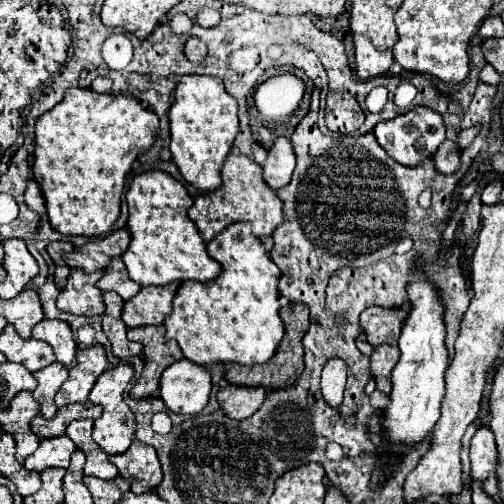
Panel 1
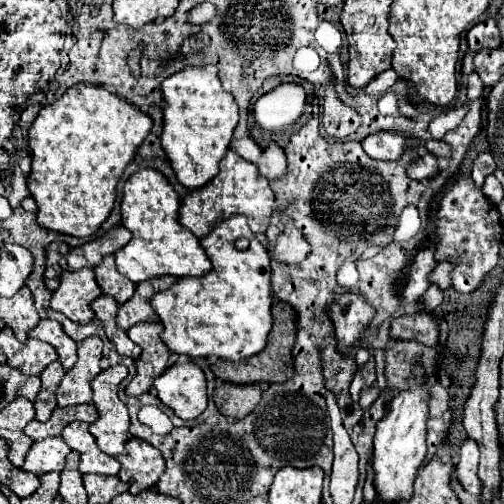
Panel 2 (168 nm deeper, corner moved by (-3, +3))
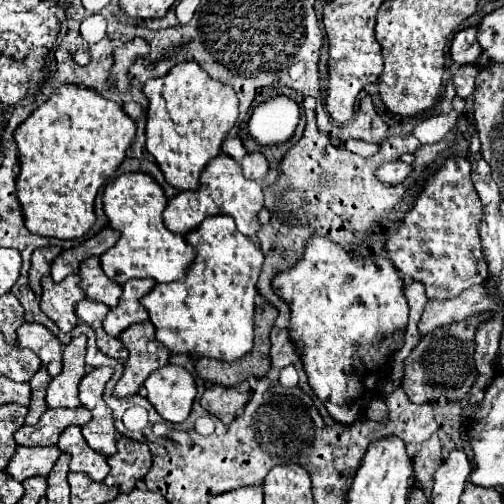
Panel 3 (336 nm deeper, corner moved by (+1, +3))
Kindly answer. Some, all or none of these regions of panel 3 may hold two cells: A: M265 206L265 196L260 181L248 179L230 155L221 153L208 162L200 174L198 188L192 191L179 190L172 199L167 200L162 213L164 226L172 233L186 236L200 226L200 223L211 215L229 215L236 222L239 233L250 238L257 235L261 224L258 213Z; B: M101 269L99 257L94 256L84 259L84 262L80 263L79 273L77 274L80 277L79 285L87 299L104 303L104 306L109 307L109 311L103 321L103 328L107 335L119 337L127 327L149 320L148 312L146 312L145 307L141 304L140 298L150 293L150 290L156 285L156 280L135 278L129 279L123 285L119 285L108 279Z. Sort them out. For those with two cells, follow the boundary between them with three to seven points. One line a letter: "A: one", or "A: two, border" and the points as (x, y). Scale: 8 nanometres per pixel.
A: one
B: two, border (121, 285), (118, 301), (109, 309)

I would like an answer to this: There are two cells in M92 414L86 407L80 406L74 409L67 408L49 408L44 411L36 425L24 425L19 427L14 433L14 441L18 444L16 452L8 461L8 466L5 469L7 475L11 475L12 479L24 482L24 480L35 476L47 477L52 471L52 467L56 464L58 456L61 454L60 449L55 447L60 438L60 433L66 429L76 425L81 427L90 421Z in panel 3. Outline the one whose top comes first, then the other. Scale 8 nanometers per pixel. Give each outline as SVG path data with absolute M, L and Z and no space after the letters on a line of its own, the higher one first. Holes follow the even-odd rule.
M80 406L74 409L49 408L44 411L36 425L24 425L14 433L14 441L22 447L48 447L56 445L60 433L76 425L81 427L90 421L92 414L86 407Z
M54 445L48 447L19 446L11 460L8 461L5 472L19 483L35 476L47 477L60 454L60 449Z

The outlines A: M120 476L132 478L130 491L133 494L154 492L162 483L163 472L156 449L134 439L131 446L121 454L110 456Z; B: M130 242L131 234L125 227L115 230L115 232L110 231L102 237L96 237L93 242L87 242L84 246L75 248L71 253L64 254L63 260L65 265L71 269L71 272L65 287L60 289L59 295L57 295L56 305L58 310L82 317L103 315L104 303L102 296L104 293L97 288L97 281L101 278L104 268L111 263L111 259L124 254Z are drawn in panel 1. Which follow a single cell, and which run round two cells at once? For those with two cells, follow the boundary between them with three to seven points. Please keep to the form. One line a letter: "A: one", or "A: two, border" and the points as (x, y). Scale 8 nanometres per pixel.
A: one
B: two, border (71, 269), (78, 268), (86, 272), (100, 270), (102, 272)

